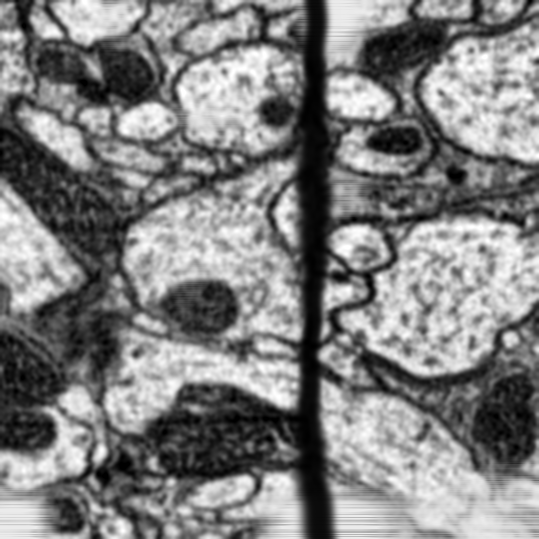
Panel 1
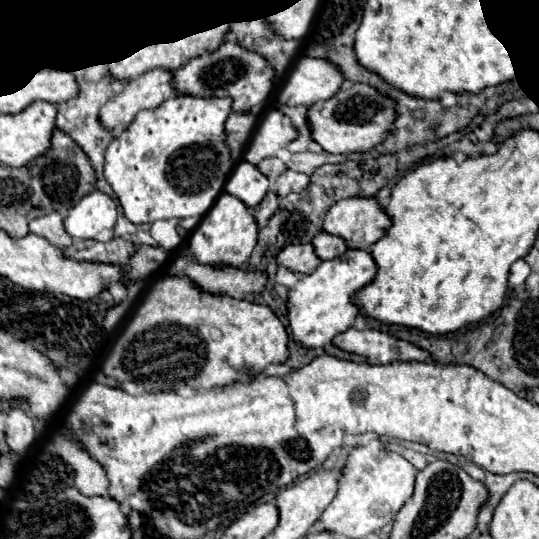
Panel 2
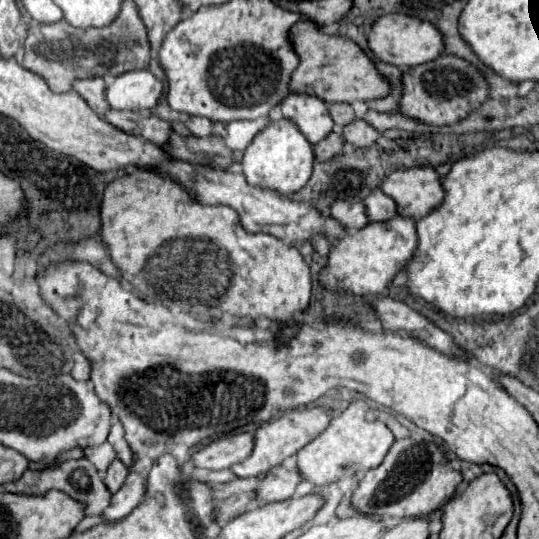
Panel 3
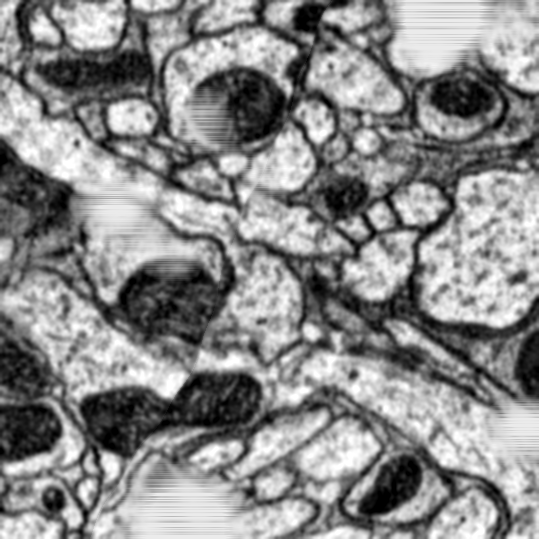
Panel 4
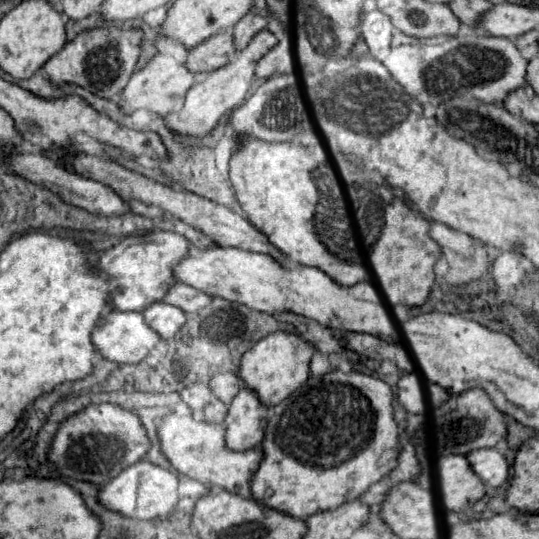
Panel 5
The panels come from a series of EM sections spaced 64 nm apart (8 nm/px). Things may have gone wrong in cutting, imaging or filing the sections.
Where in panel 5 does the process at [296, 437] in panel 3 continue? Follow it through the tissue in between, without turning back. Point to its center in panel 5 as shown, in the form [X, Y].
[215, 92]

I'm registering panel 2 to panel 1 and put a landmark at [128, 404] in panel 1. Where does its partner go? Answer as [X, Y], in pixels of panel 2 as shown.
[137, 469]

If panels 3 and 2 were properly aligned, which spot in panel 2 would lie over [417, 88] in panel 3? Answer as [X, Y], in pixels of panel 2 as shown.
[337, 119]

